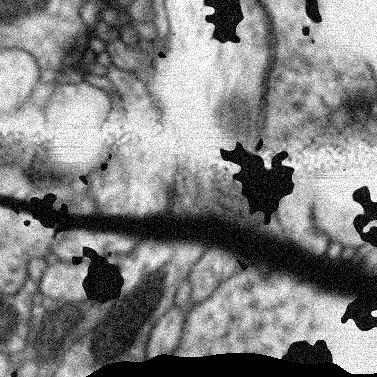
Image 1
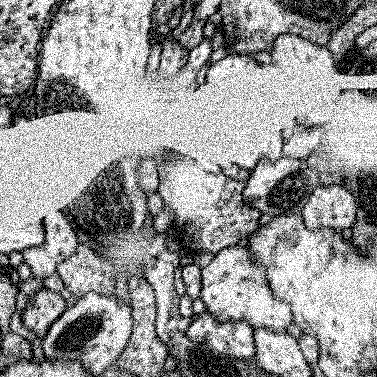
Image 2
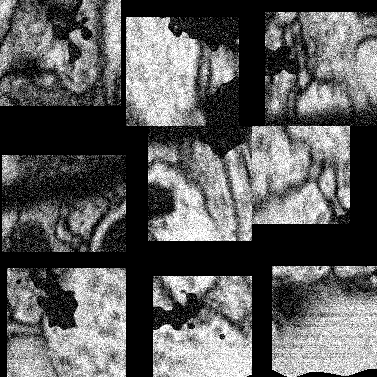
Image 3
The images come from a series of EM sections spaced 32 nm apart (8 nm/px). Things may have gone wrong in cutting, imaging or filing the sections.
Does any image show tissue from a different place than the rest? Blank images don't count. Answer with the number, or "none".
none

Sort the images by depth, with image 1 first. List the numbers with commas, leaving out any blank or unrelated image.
1, 2, 3

